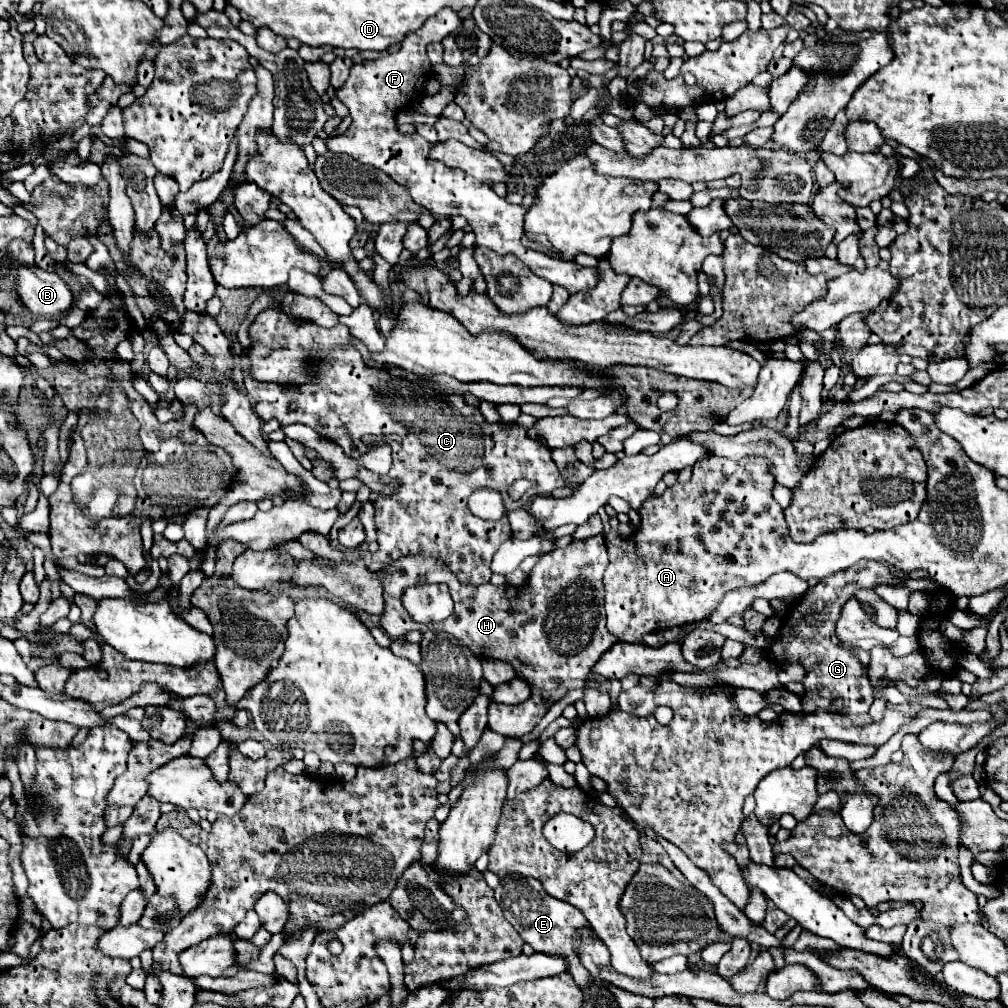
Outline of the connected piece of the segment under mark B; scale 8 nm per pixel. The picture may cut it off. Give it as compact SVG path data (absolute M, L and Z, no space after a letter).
M40 268L18 270L16 290L24 306L38 318L52 320L74 306L74 296L68 284L58 276Z

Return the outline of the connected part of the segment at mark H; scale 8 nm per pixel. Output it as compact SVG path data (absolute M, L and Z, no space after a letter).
M600 534L586 540L574 540L564 550L554 550L542 556L532 568L528 582L520 588L508 584L460 584L456 576L434 558L404 556L382 572L386 600L382 628L390 638L400 638L408 630L422 630L418 624L410 624L410 616L402 606L404 588L414 584L447 584L454 612L438 624L438 630L450 632L480 658L512 664L516 676L528 682L532 690L530 698L522 704L508 706L492 702L488 708L490 730L506 738L520 738L534 730L550 706L564 698L568 690L582 688L592 666L616 642L616 638L608 634L604 618L602 574L606 566L608 554L604 536Z

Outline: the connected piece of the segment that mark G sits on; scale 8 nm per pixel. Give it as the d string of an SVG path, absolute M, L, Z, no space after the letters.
M864 560L858 566L850 566L848 570L836 572L818 584L810 586L808 592L796 600L792 606L798 606L798 618L784 620L782 628L774 636L766 636L766 658L778 666L800 664L806 670L802 684L806 688L806 696L802 702L804 712L814 712L818 708L836 710L848 714L856 726L866 726L872 722L868 716L868 706L872 704L872 686L868 682L866 668L860 666L860 660L854 656L854 648L842 648L836 638L836 622L840 618L842 606L856 598L856 592L862 588L876 590L880 584L898 586L906 582L906 578L898 578L890 572L888 564L876 560Z

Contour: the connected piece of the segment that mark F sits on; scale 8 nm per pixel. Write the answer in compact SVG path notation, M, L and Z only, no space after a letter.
M444 8L436 16L428 18L428 22L424 22L420 30L406 34L406 38L402 40L402 48L396 54L386 54L378 60L354 64L346 84L336 92L336 96L348 106L352 124L344 134L328 138L326 146L330 152L348 154L362 164L370 164L390 174L410 192L416 204L430 210L436 218L444 218L446 214L462 214L472 226L472 232L476 234L476 246L490 248L502 256L518 256L534 274L556 286L566 288L568 294L592 290L598 284L596 268L582 268L576 262L562 262L558 258L522 246L522 236L528 236L524 234L526 208L508 204L488 184L482 184L476 178L468 178L466 174L460 174L460 170L452 170L436 160L428 160L430 142L426 138L418 134L404 136L396 130L396 114L408 108L406 102L416 102L420 98L422 84L432 74L432 66L426 56L426 46L430 42L440 42L460 24L460 14L450 8Z

